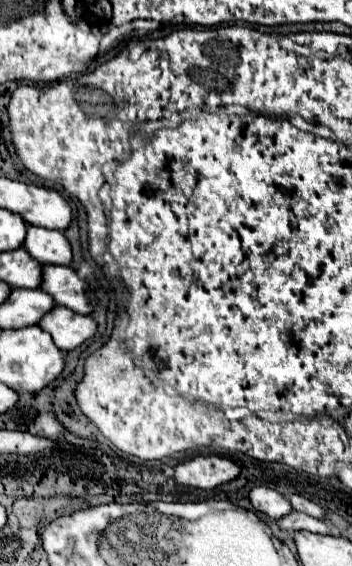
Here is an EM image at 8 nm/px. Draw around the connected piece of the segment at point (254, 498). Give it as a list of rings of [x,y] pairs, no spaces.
[[[253,487],[249,493],[249,501],[257,511],[267,515],[271,521],[277,521],[293,511],[289,501],[269,487]]]

